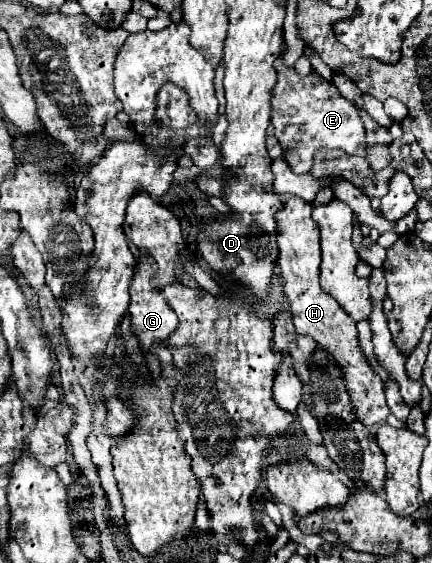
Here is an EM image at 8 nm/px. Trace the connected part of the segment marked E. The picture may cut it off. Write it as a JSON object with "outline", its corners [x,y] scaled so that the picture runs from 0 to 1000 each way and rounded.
{"outline":[[[655,96],[641,103],[637,128],[641,128],[641,149],[632,153],[632,163],[627,163],[627,224],[632,224],[632,242],[646,249],[646,256],[655,263],[655,281],[664,284],[664,291],[674,295],[674,302],[683,309],[720,306],[725,277],[743,263],[780,263],[813,277],[850,277],[845,224],[840,224],[831,195],[817,181],[794,174],[785,167],[785,160],[766,146],[748,142],[738,131],[720,128],[711,135],[692,135],[683,128],[683,121],[669,121],[655,110]]]}

